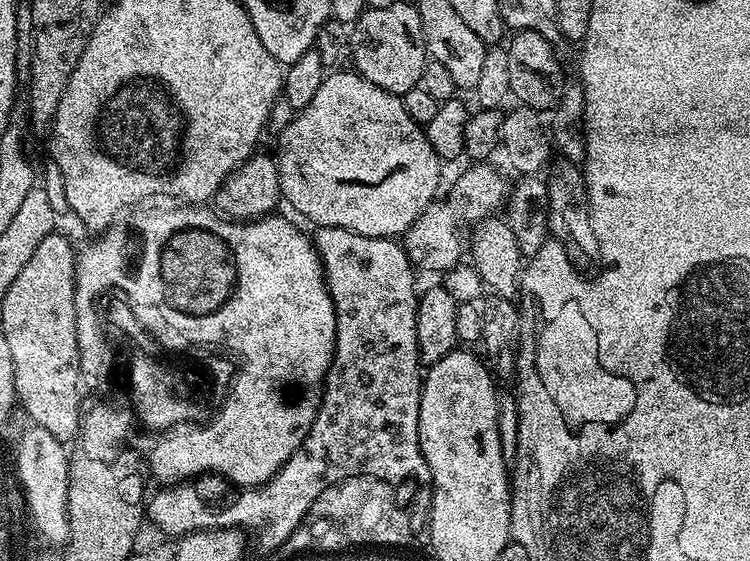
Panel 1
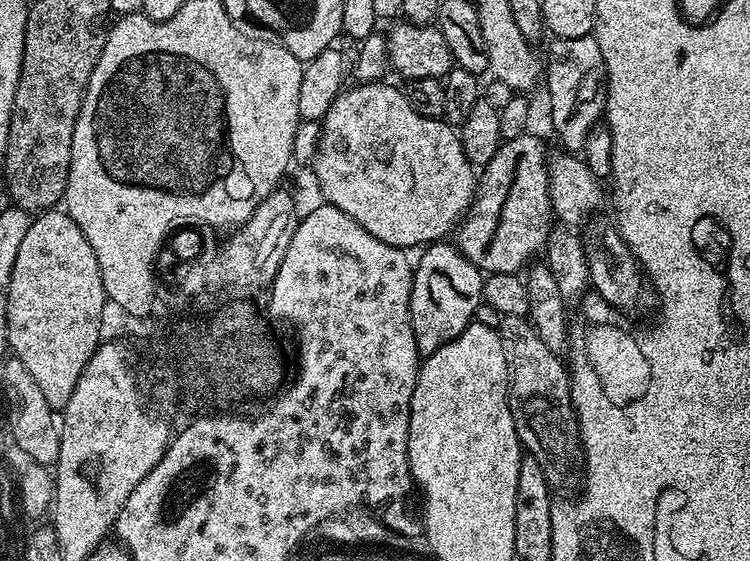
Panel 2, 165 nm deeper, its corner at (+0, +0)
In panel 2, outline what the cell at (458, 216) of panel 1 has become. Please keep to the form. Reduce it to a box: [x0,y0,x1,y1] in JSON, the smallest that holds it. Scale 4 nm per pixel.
[454,134,554,273]

